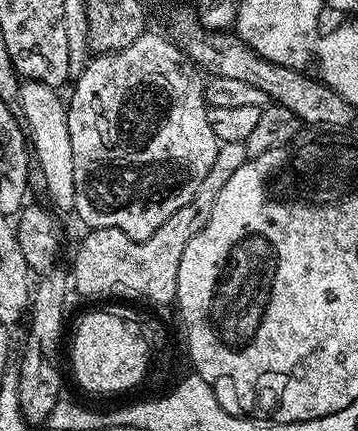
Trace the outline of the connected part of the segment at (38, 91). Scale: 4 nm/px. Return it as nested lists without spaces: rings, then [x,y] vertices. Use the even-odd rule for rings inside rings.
[[[43,82],[21,83],[18,91],[17,105],[22,106],[21,117],[26,117],[28,127],[28,142],[32,147],[32,158],[41,179],[46,182],[45,197],[50,197],[49,205],[55,211],[73,211],[74,208],[74,157],[72,156],[72,140],[66,127],[67,103],[61,98],[59,91]]]

